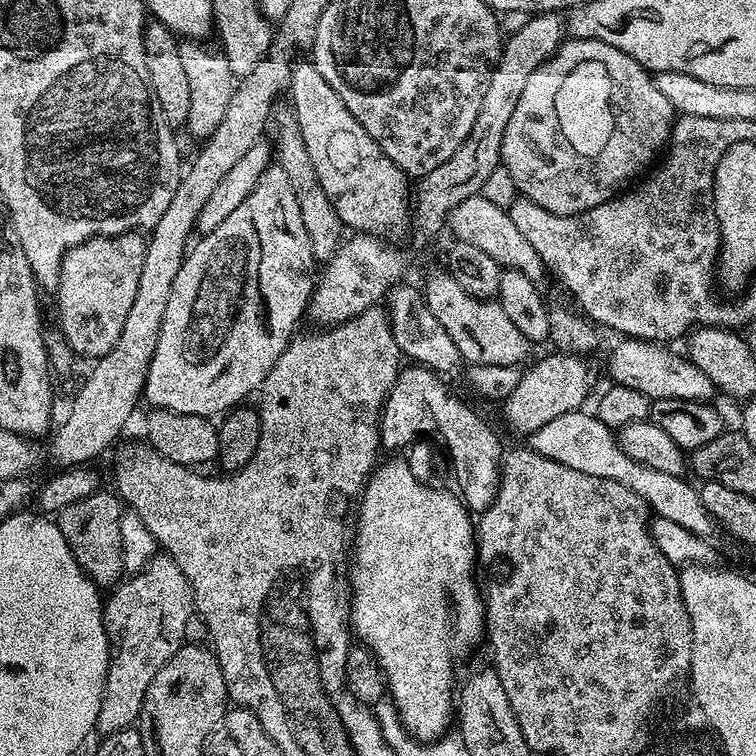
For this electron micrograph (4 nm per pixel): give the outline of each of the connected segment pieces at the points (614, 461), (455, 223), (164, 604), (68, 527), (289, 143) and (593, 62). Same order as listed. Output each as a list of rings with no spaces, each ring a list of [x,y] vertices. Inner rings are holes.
[[[577,410],[562,414],[562,418],[554,418],[554,422],[546,422],[546,426],[531,433],[530,447],[554,462],[562,462],[562,466],[570,466],[570,470],[594,474],[594,478],[610,478],[614,482],[622,482],[622,486],[634,490],[634,494],[655,515],[670,518],[670,522],[678,522],[678,526],[699,536],[708,538],[713,535],[714,521],[706,506],[702,506],[699,491],[695,487],[691,488],[684,476],[662,474],[662,470],[634,462],[634,458],[622,450],[617,433],[607,428],[591,411]]]
[[[471,196],[460,203],[449,216],[449,226],[456,240],[470,242],[472,246],[477,246],[478,250],[489,254],[490,258],[498,262],[502,268],[516,268],[537,284],[542,282],[543,276],[546,276],[546,269],[538,252],[519,233],[518,226],[511,222],[507,209],[498,207],[484,196]]]
[[[167,554],[153,556],[152,561],[142,571],[129,575],[113,592],[116,593],[104,600],[104,625],[108,635],[108,673],[102,694],[102,710],[98,710],[95,726],[95,731],[100,734],[131,728],[139,721],[142,702],[146,698],[150,682],[154,682],[154,674],[158,674],[158,670],[162,670],[162,666],[166,666],[166,662],[174,658],[174,654],[189,635],[188,611],[191,613],[194,608],[190,582],[178,562]]]
[[[97,490],[89,497],[71,502],[58,512],[62,538],[66,538],[78,566],[82,566],[84,573],[97,586],[119,585],[125,575],[122,562],[122,530],[120,529],[122,504],[111,491],[109,492]]]
[[[288,118],[277,126],[274,160],[279,168],[286,170],[290,178],[290,186],[294,186],[294,198],[298,198],[306,234],[312,236],[313,254],[318,258],[336,255],[342,243],[342,235],[340,236],[342,223],[334,206],[326,198],[326,190],[322,190],[322,182],[318,182],[318,174],[314,174],[314,162],[310,162],[310,153],[306,151],[306,142],[302,142],[302,134],[298,130],[295,119]]]
[[[568,38],[561,43],[549,60],[545,60],[540,67],[534,70],[534,74],[530,74],[530,78],[526,78],[522,98],[518,98],[518,106],[514,106],[514,114],[510,117],[510,122],[506,126],[506,134],[502,138],[500,159],[502,167],[509,171],[519,195],[542,206],[542,210],[546,210],[550,214],[576,216],[594,206],[602,206],[621,190],[627,189],[630,182],[643,177],[657,163],[658,157],[665,151],[668,141],[672,139],[673,123],[672,107],[669,100],[658,90],[653,73],[649,72],[647,68],[643,68],[634,58],[630,58],[630,54],[622,54],[622,50],[601,40]]]

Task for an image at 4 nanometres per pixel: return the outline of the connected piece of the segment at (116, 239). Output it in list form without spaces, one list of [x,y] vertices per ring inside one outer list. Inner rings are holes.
[[[130,231],[121,236],[96,236],[74,246],[64,255],[60,279],[54,285],[56,304],[60,307],[58,328],[77,357],[102,357],[114,342],[118,342],[134,294],[138,294],[138,278],[142,274],[147,249],[145,237]]]

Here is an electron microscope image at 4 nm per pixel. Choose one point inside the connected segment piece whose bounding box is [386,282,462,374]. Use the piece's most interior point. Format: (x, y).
(420, 336)

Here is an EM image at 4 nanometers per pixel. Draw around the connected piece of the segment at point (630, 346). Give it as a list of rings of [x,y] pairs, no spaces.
[[[624,338],[612,348],[608,356],[608,376],[612,384],[630,386],[630,390],[638,390],[653,400],[702,400],[711,401],[714,389],[710,378],[698,370],[691,360],[671,352],[671,347],[661,346],[650,340]]]

